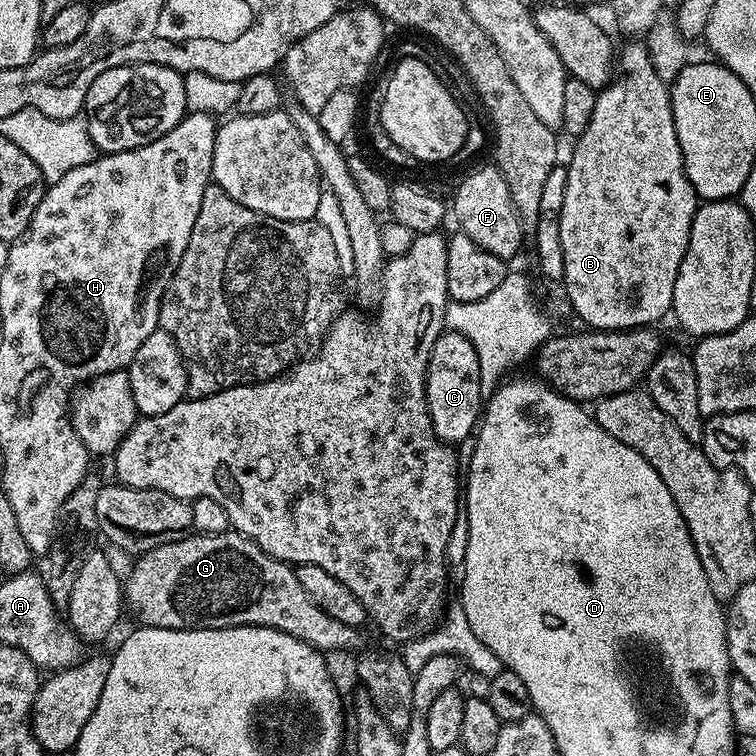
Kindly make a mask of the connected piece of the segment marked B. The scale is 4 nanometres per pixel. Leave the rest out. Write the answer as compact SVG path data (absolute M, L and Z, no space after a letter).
M628 42L624 49L618 52L619 75L609 82L605 88L599 89L594 102L594 118L590 126L575 141L576 149L572 152L572 161L566 164L566 198L562 202L560 215L560 237L562 238L562 262L564 263L564 278L562 287L572 303L572 308L585 320L592 330L618 332L629 328L656 326L656 323L672 310L674 298L674 282L678 279L678 266L682 266L682 258L686 254L686 246L690 242L690 226L694 222L694 214L698 207L698 197L684 169L682 150L678 142L678 134L674 130L674 114L672 113L672 93L669 85L655 73L654 62L648 53L644 42Z

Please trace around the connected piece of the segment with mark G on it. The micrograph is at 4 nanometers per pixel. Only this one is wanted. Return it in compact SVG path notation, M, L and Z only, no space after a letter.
M235 530L219 532L218 534L206 534L205 532L189 534L181 540L163 544L157 548L152 548L146 553L137 555L132 565L132 572L126 578L126 600L130 608L132 604L133 610L140 615L139 623L150 628L233 628L234 626L257 624L258 626L266 626L290 634L294 638L320 649L325 654L344 652L347 648L358 647L360 634L362 634L360 628L351 628L342 622L338 622L338 618L330 618L330 614L326 614L326 610L322 610L322 606L318 606L318 602L314 602L314 598L310 598L310 594L306 594L302 582L298 582L296 568L293 565L286 564L283 560L272 559L270 554L263 552L248 536L243 536L242 533Z

